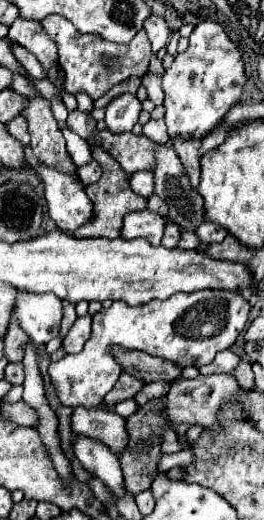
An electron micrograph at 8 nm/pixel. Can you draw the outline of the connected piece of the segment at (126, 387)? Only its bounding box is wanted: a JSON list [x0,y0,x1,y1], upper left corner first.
[102,373,144,407]

